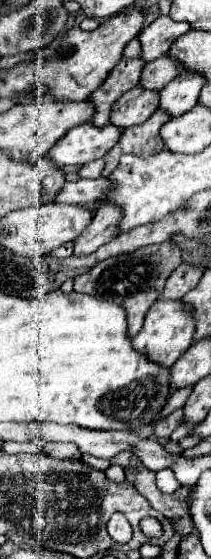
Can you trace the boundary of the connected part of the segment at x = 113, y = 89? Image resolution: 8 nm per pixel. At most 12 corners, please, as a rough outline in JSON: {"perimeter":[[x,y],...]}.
{"perimeter":[[120,60],[90,96],[94,126],[106,126],[112,104],[138,86],[144,62]]}

